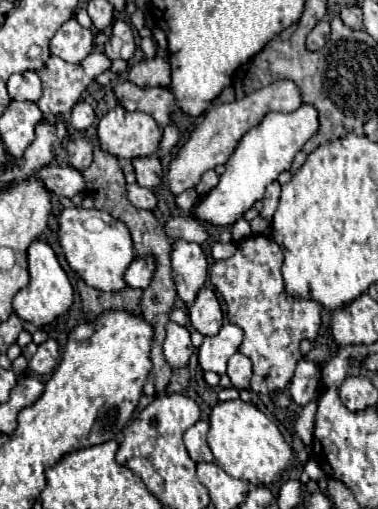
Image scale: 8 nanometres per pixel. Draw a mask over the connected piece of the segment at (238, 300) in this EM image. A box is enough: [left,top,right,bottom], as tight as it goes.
[209,235,321,395]

